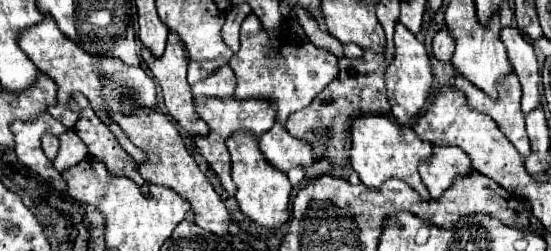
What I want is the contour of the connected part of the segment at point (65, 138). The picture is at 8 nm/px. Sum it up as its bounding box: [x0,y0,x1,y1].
[53,129,87,171]

